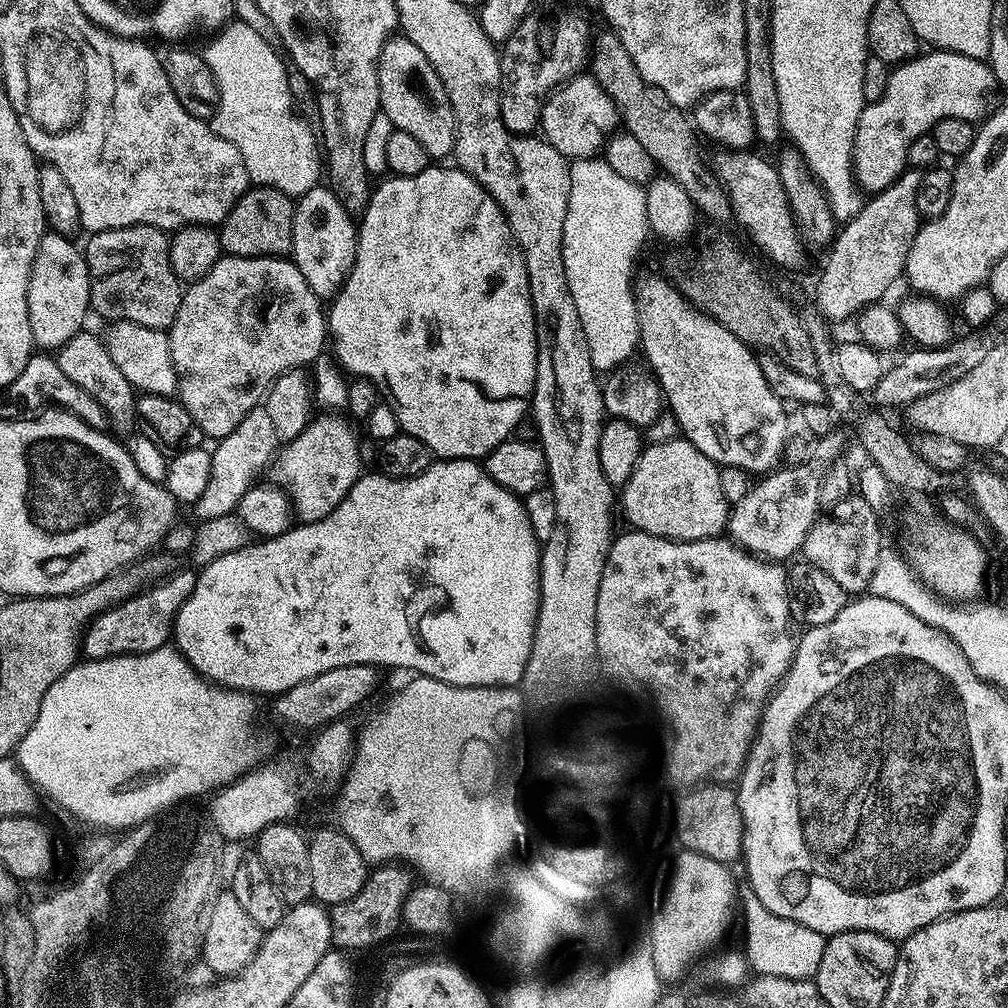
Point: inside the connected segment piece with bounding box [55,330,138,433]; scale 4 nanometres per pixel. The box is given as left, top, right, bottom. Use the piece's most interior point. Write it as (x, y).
(84, 359)

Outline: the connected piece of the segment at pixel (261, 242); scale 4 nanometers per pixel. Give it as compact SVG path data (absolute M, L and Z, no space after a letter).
M249 187L223 224L219 225L221 249L229 256L287 257L292 250L295 213L293 197L273 188Z

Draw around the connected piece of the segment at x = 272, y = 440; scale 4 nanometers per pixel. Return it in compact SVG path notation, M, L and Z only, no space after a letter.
M256 405L230 434L226 435L211 451L210 479L203 490L202 498L196 500L194 511L199 521L231 515L241 498L251 489L260 475L277 459L282 446L276 427L268 417L263 405Z

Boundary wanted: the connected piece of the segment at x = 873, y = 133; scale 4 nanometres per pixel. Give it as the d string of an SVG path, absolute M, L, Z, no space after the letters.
M926 52L895 65L888 74L886 94L878 102L865 104L858 118L852 166L856 183L865 193L880 192L903 175L910 142L929 135L939 120L962 118L976 122L987 117L993 107L992 91L997 91L998 85L996 75L985 61L966 58L957 52Z

